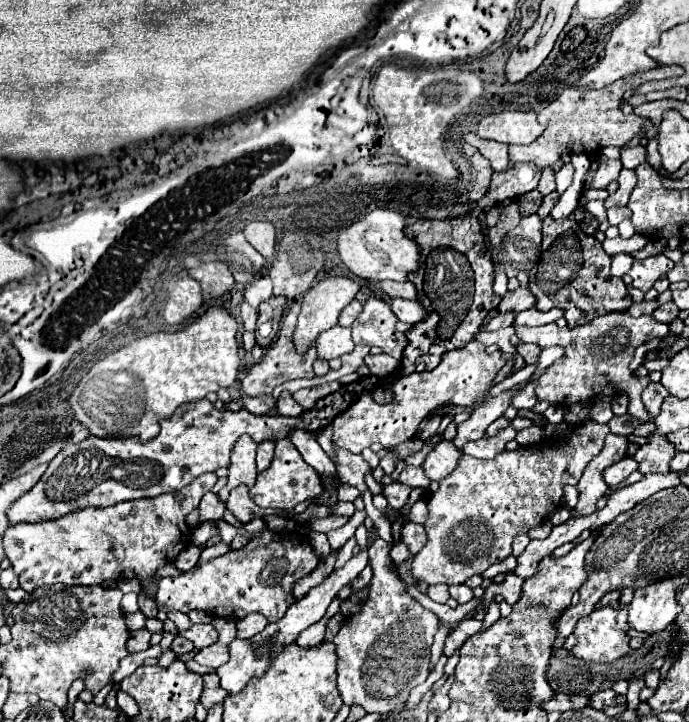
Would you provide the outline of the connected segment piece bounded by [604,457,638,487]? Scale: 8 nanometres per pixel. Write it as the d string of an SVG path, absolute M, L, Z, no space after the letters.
M624 457L618 463L610 465L608 469L604 469L604 481L608 487L616 487L620 481L624 481L632 471L636 471L636 461L632 457Z

